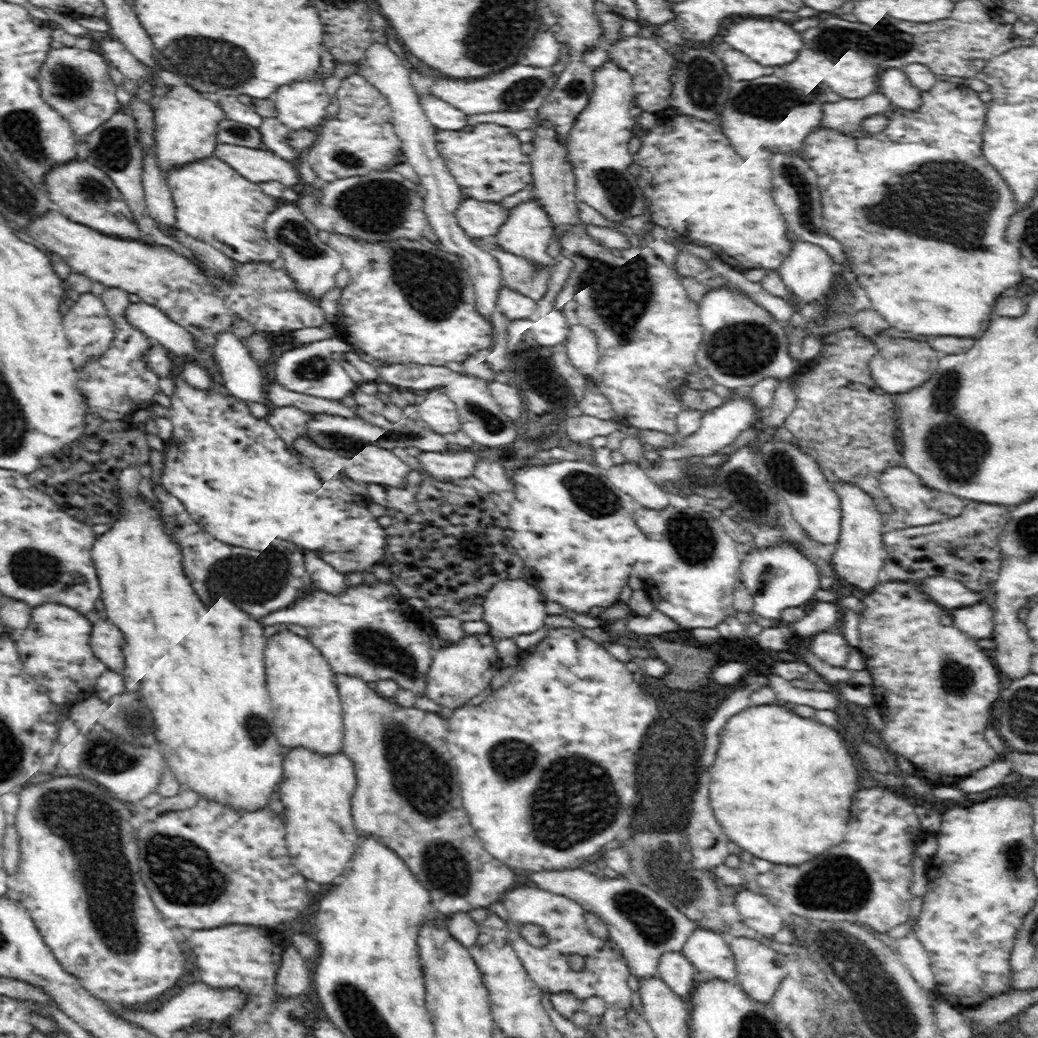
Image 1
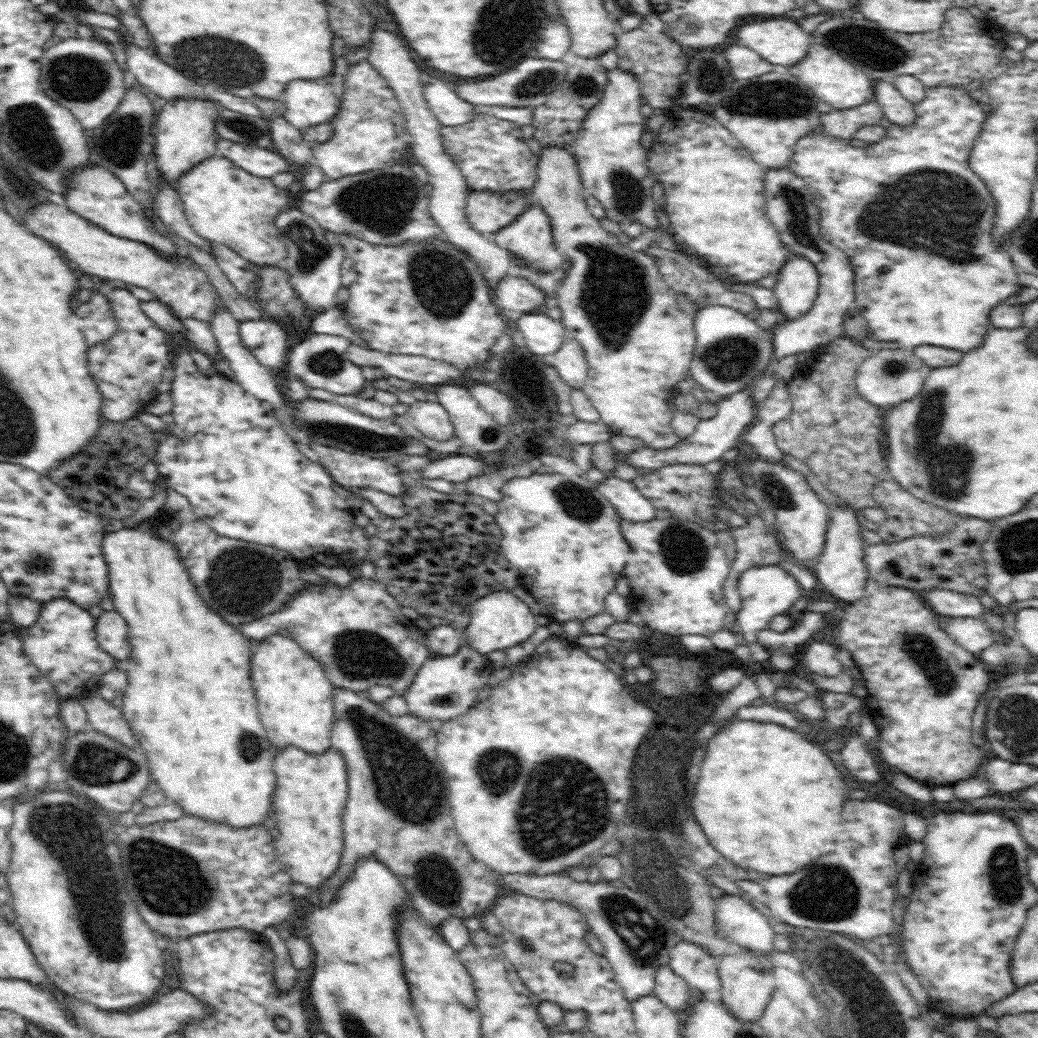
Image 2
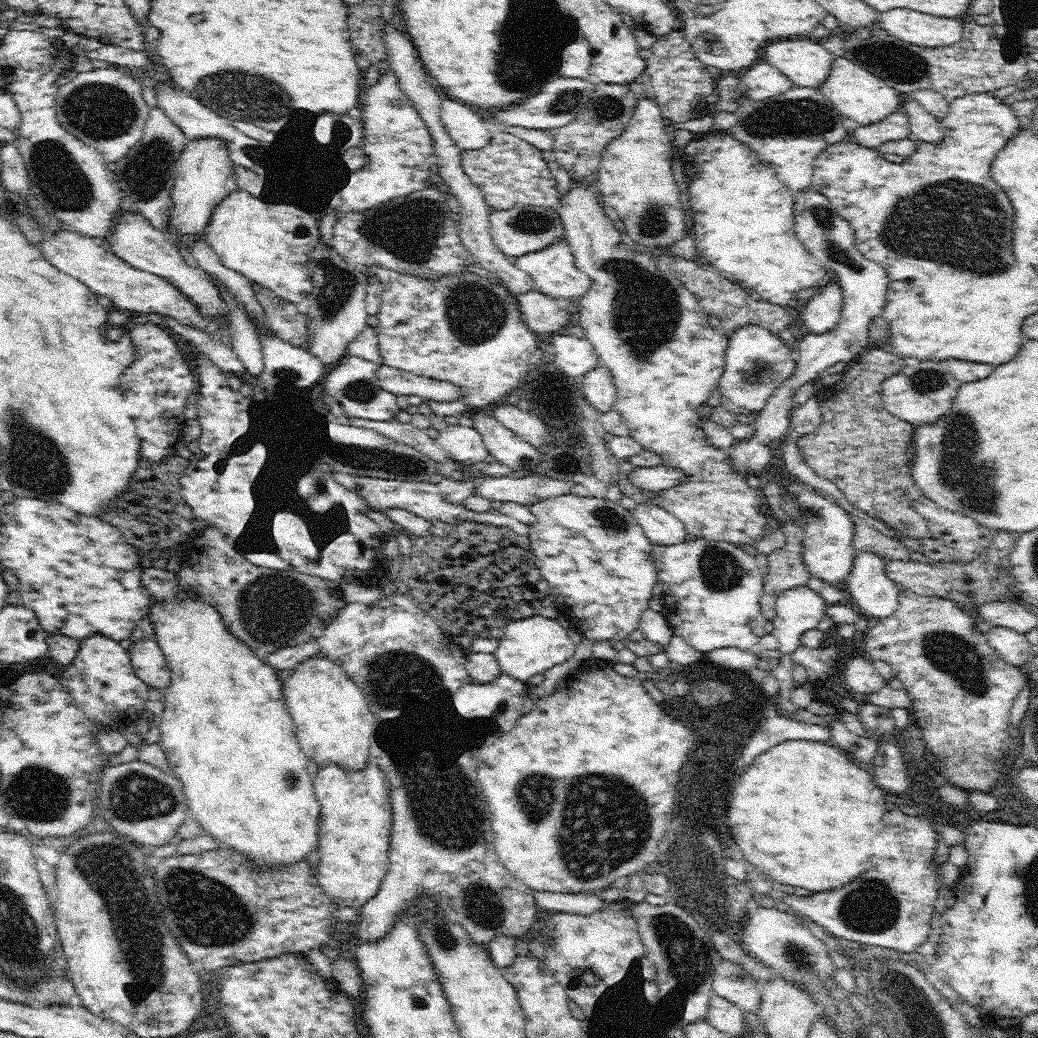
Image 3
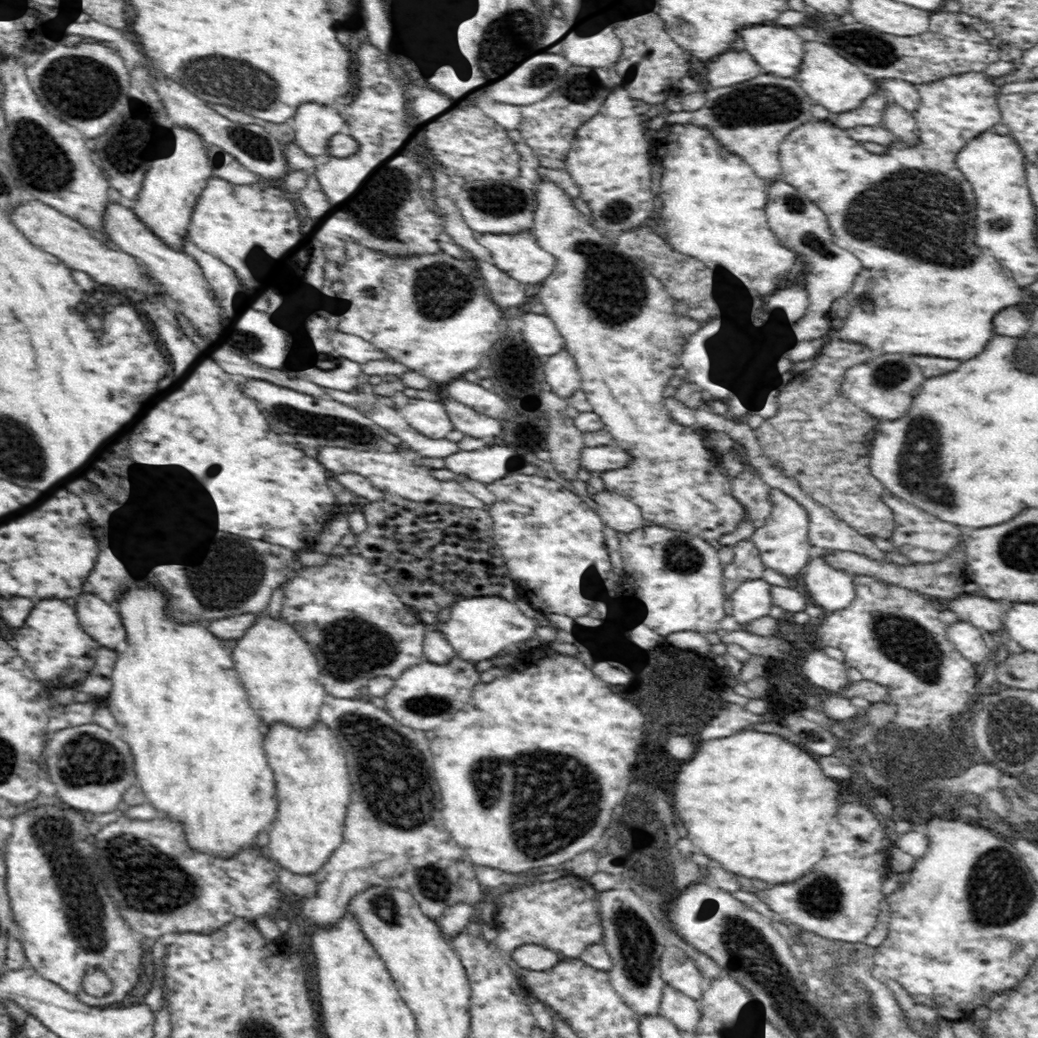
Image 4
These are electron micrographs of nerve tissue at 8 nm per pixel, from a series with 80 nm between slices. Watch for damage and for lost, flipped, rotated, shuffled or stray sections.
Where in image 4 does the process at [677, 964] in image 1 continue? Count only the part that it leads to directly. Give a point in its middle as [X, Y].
[683, 1012]

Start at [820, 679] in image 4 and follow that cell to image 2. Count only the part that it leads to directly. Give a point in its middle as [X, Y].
[822, 659]

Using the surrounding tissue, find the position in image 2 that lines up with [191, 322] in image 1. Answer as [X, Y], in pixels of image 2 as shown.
[199, 315]

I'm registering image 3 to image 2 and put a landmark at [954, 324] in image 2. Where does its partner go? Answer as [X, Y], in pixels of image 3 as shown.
[984, 332]

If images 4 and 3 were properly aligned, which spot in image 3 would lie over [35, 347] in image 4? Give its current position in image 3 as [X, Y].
[58, 370]

